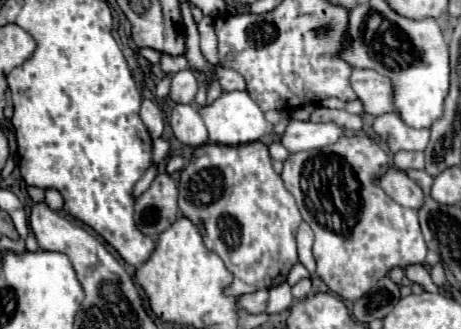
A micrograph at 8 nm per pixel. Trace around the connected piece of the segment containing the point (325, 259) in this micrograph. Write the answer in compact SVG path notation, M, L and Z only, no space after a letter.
M343 136L339 138L339 142L327 148L289 154L281 172L283 184L295 198L303 220L315 232L313 256L317 260L317 276L329 286L331 292L351 302L359 300L375 284L375 280L387 276L387 272L395 266L407 268L421 264L425 270L431 270L431 264L427 264L425 260L427 244L421 236L417 210L403 208L375 184L375 178L381 176L387 166L389 156L375 140L371 140L369 136Z

